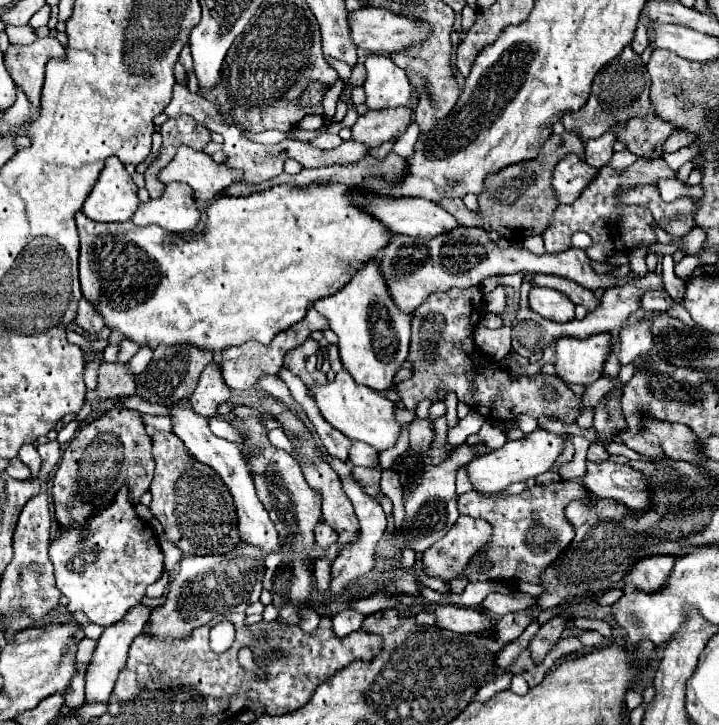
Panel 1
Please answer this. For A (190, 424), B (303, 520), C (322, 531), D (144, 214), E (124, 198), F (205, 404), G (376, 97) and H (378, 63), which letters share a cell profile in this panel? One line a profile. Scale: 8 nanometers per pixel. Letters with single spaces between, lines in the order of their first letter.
A
B
C
D
E
F
G H

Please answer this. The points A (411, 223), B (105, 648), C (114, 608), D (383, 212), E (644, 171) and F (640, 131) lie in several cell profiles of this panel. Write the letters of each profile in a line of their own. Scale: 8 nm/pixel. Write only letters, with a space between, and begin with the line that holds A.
A D
B
C
E
F

